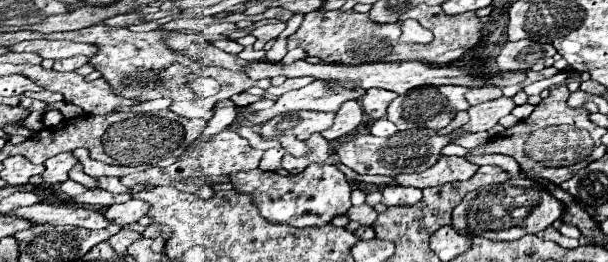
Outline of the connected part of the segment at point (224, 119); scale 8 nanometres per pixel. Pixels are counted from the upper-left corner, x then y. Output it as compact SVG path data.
M230 99L220 101L220 103L216 105L216 113L214 113L214 117L210 119L208 127L206 127L204 133L202 133L202 139L206 139L206 137L214 137L214 135L220 133L222 129L228 129L228 127L236 121L236 117L238 117L238 107L236 107Z

